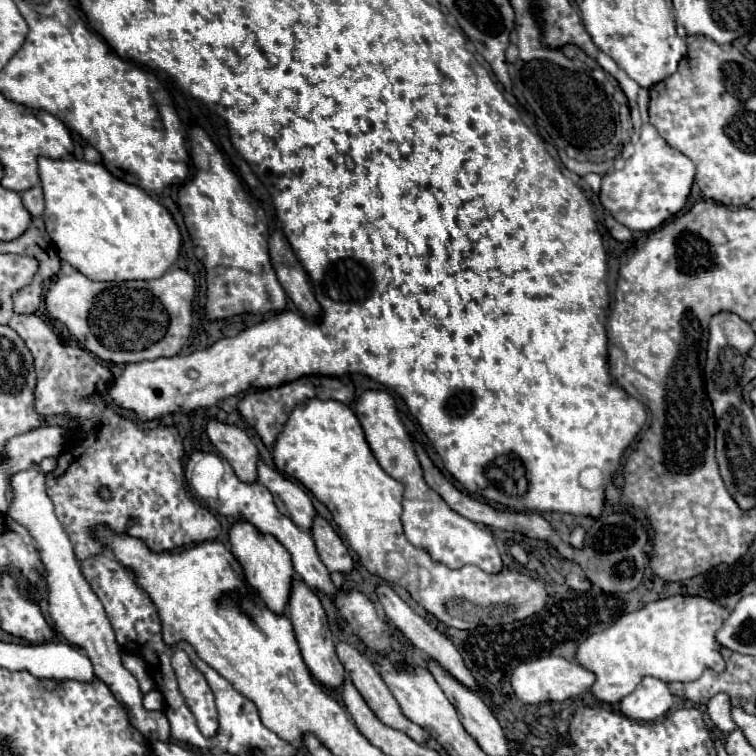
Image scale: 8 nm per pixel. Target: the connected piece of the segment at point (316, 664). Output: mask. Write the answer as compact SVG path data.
M293 579L287 609L289 609L289 619L293 623L299 647L301 647L301 655L303 655L311 675L317 681L321 681L323 685L337 689L345 679L345 669L343 669L343 665L341 665L341 661L339 661L339 657L335 653L335 641L333 641L331 627L329 627L329 619L327 619L327 615L323 611L323 605L321 605L317 593L313 589L309 589L303 581Z

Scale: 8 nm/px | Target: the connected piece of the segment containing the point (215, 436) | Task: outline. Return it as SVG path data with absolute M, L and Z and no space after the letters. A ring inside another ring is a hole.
M209 419L207 437L223 455L223 459L231 463L235 475L241 481L247 481L247 483L255 481L259 453L255 443L247 437L245 431L241 431L237 425L229 425L219 419Z

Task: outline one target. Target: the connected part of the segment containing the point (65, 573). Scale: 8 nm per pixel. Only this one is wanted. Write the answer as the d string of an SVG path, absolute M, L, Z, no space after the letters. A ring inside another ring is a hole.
M39 465L31 467L27 471L19 471L11 477L11 487L13 487L15 497L9 505L7 515L11 515L17 523L25 525L29 529L31 537L37 541L37 551L39 551L41 561L47 571L49 611L51 611L57 631L61 631L61 635L69 643L81 647L89 655L89 659L95 667L97 679L101 679L103 683L107 683L107 687L111 687L111 693L119 699L119 703L123 703L123 707L127 709L127 715L131 719L131 725L139 733L143 733L149 741L169 741L171 727L169 727L165 713L163 711L147 711L143 707L143 693L139 689L139 683L121 663L121 647L119 647L119 643L115 643L115 633L111 629L111 623L107 623L107 615L103 611L103 605L97 599L97 595L91 591L89 583L85 581L85 577L77 565L73 545L53 513L53 503L45 493L45 473L41 471Z

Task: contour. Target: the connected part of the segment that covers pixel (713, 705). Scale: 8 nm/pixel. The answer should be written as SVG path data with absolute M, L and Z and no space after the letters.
M717 693L709 703L707 703L707 713L711 721L725 733L737 729L735 721L731 719L731 701L727 693Z

